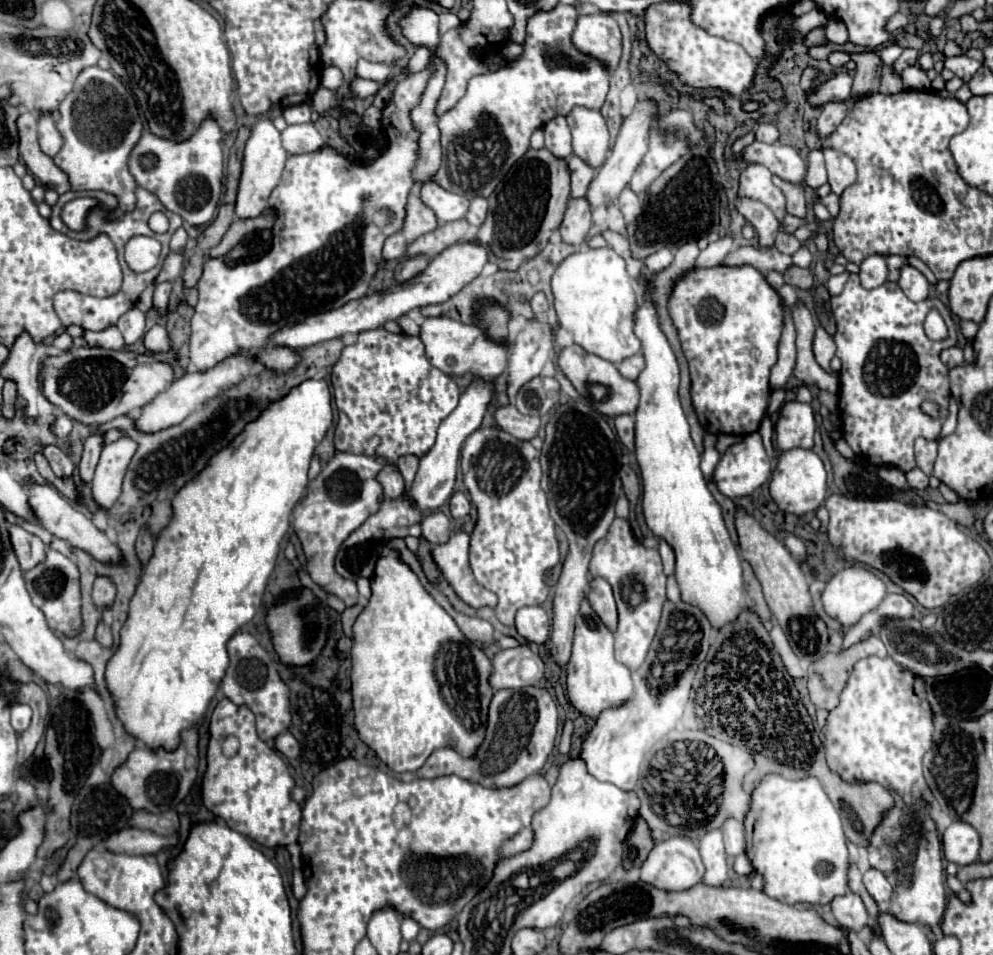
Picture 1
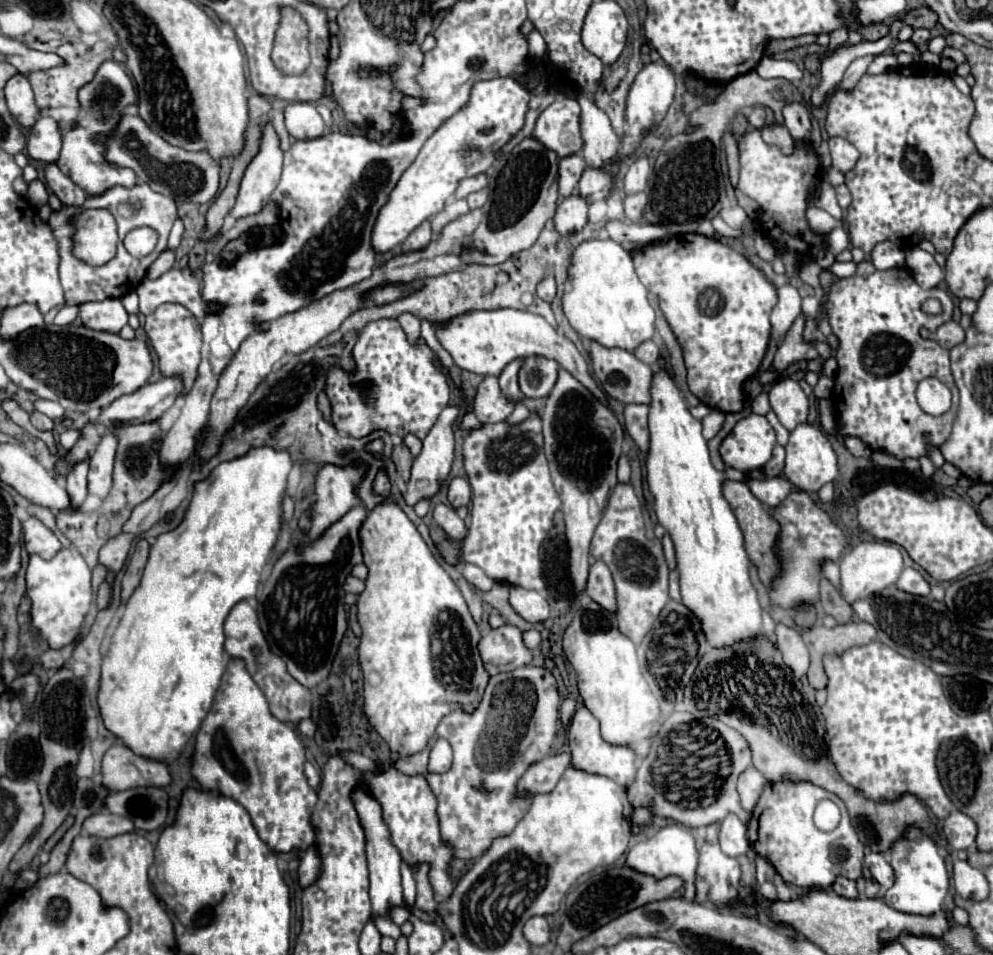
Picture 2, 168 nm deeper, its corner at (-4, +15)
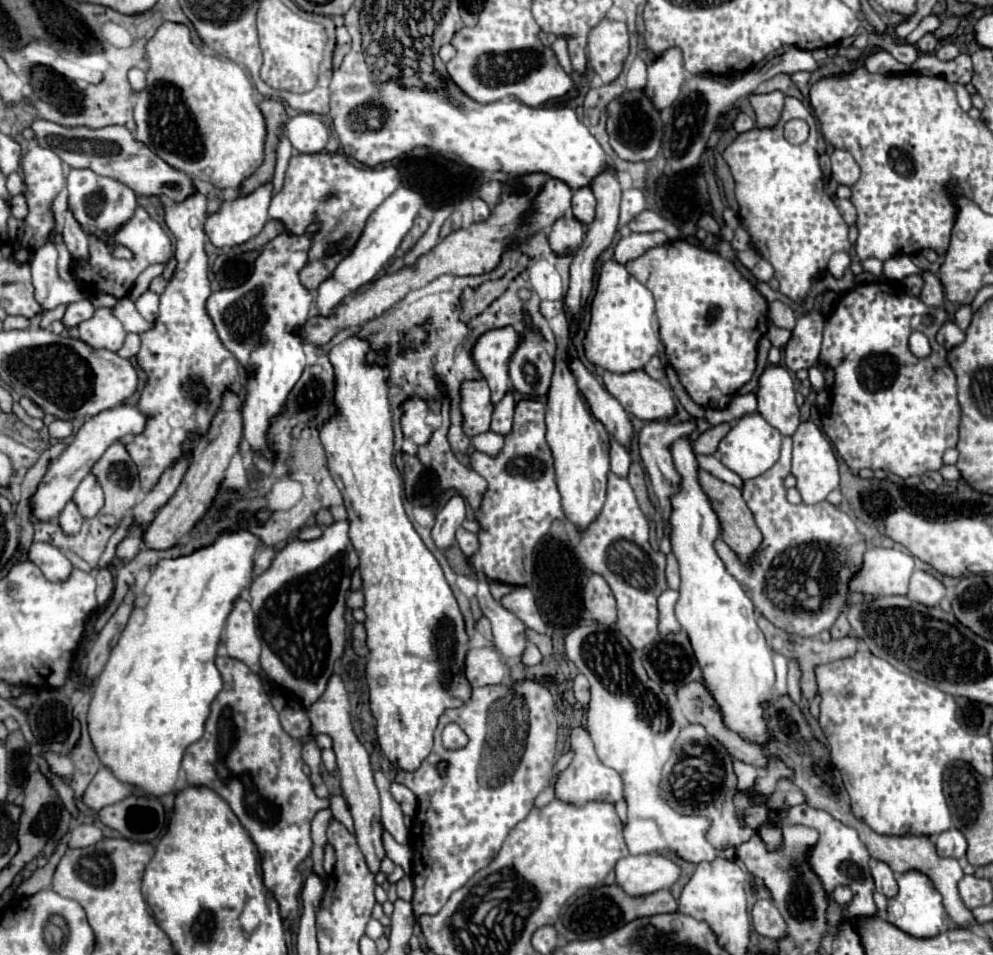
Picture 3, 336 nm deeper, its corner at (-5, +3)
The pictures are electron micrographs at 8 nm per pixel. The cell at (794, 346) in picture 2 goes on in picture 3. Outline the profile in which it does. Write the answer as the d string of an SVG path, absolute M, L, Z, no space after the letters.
M770 323L770 327L768 327L768 339L772 341L772 345L774 347L778 347L778 349L784 349L786 347L786 343L790 341L790 337L792 337L792 333L788 331L788 329L780 329L780 327L774 327L772 323Z

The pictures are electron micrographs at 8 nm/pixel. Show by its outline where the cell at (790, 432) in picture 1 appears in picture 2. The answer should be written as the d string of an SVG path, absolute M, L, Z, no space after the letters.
M779 377L779 381L773 383L769 391L769 403L777 419L789 431L793 431L799 423L807 421L807 413L809 413L807 395L799 387L799 383L789 377Z

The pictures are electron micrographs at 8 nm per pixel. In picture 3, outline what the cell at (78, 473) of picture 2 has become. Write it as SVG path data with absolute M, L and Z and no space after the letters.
M70 501L70 503L62 509L62 513L60 513L60 527L62 527L64 533L68 533L68 535L78 533L82 521L84 521L84 517L80 515L78 507L74 505L74 501Z

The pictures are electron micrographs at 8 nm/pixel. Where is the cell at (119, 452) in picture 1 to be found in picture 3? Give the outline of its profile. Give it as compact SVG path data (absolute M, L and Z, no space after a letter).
M90 473L76 489L74 493L74 503L78 505L80 513L84 517L94 517L102 505L104 505L104 493L102 493L102 487L98 485L98 479Z

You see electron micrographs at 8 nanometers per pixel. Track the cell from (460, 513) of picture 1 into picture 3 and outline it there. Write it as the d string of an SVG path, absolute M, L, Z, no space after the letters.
M454 495L446 505L436 511L436 523L432 527L432 539L440 549L454 545L454 533L466 519L466 501L460 495Z

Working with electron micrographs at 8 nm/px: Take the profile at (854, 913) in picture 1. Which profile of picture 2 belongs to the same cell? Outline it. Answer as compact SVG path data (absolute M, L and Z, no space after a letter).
M837 877L835 883L833 883L833 891L841 897L849 897L849 899L855 899L859 897L859 891L857 891L857 885L855 881L847 879L847 877Z

